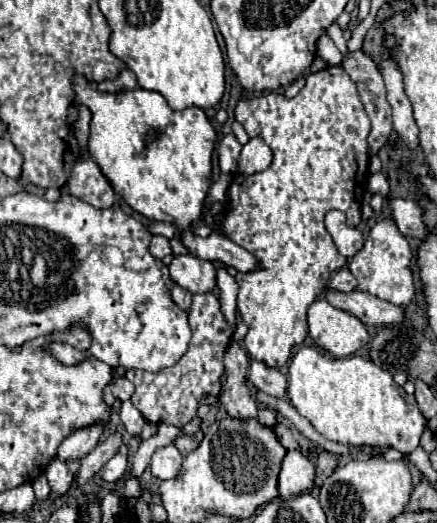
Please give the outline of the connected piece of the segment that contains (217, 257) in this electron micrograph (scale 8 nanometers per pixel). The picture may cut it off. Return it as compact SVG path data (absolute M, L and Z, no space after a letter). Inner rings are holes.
M219 216L213 224L213 232L207 238L201 238L193 232L193 228L197 228L197 224L193 224L191 228L183 230L181 234L181 242L189 248L189 252L195 258L201 260L209 260L209 262L223 262L227 266L233 266L237 272L253 272L259 270L261 264L259 260L249 254L245 248L237 246L233 240L229 240L227 236L223 236L223 232L219 232L219 224L221 224Z

